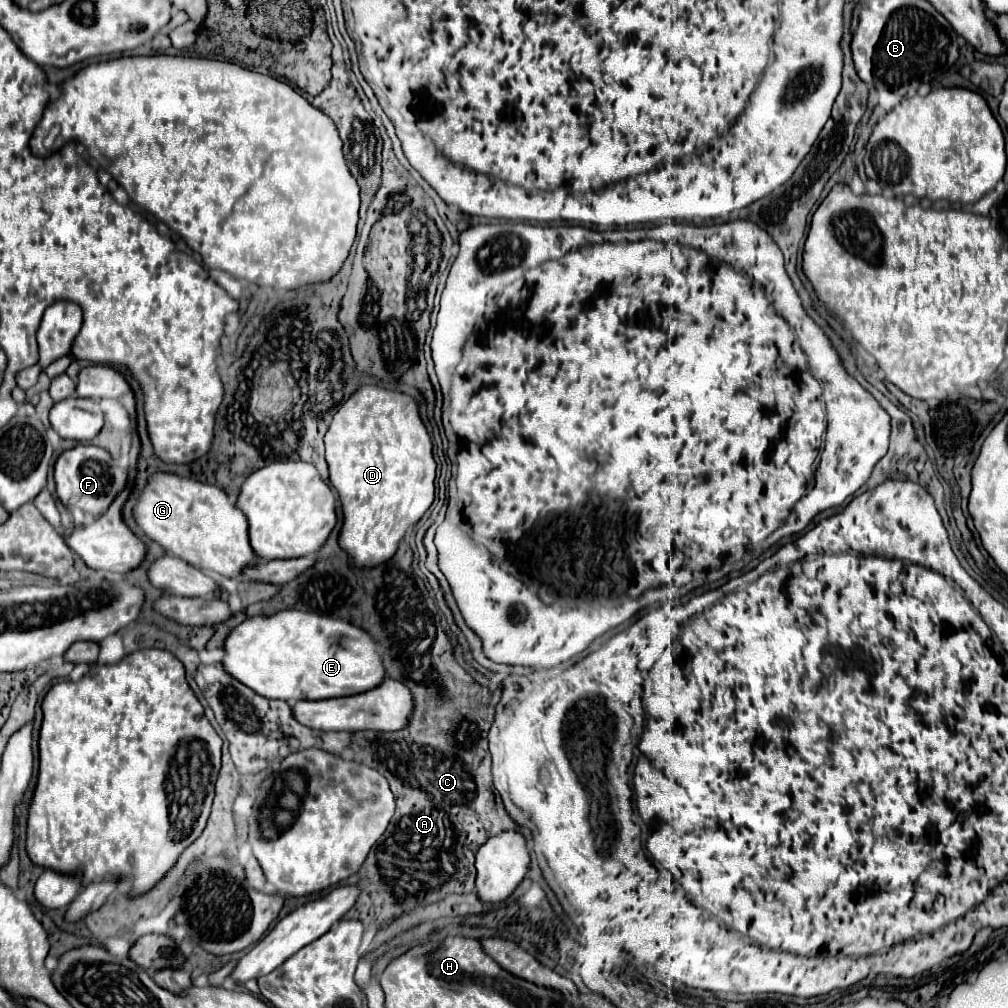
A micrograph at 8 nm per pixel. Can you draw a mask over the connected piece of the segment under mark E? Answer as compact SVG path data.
M284 610L242 622L226 638L226 672L264 698L286 702L354 696L384 680L384 666L372 636L340 618Z

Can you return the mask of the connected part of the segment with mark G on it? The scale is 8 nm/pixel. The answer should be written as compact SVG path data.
M154 474L134 508L134 516L148 538L200 570L212 570L226 578L242 578L246 568L260 562L250 548L246 514L216 486L176 474Z

